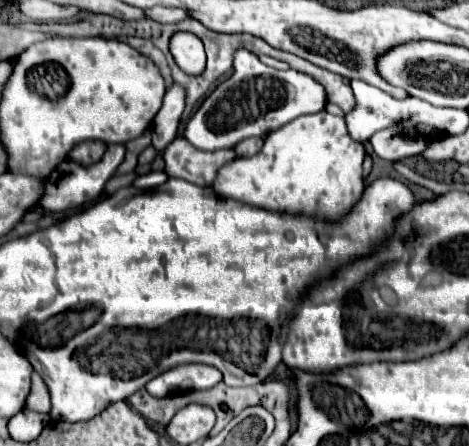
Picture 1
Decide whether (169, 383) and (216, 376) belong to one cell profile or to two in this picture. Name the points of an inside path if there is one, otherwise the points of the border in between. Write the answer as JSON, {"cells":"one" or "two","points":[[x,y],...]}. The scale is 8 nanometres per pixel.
{"cells":"one","points":[[186,372],[195,379]]}

